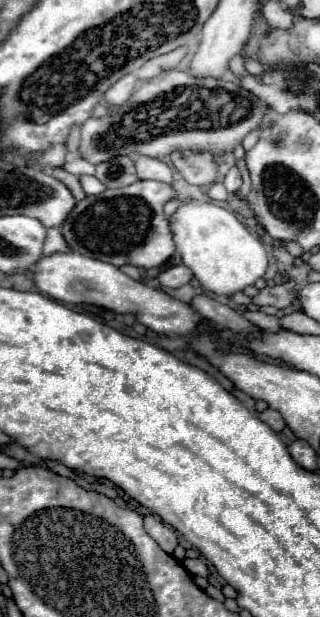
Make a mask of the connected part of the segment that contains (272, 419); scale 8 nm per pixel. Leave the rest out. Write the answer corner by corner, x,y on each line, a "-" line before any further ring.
268,407
266,411
262,411
262,413
260,413
260,419
262,419
266,425
270,425
270,427
272,427
276,433
278,433
278,431
282,431
282,429
286,427
286,423
284,423
282,415
280,415
278,411
270,409
270,407

